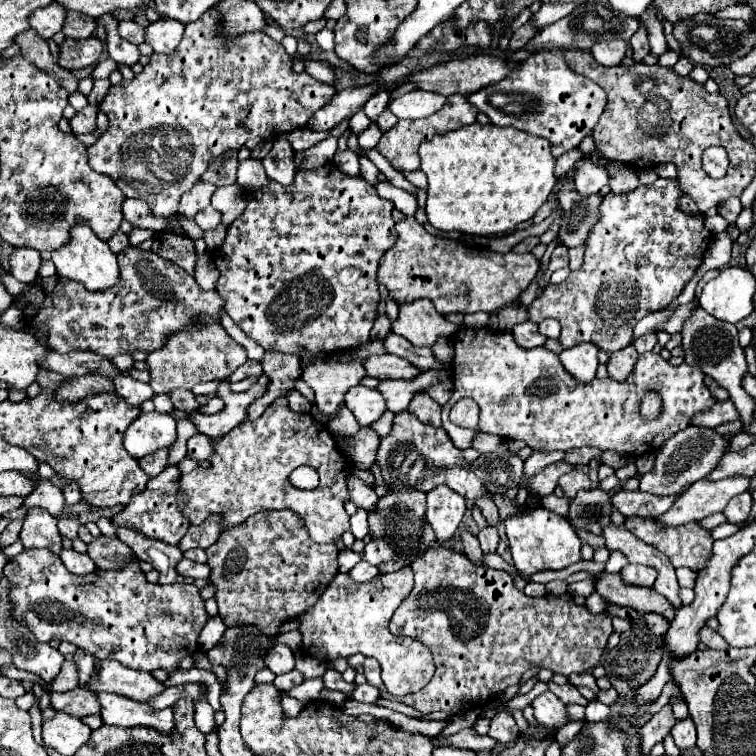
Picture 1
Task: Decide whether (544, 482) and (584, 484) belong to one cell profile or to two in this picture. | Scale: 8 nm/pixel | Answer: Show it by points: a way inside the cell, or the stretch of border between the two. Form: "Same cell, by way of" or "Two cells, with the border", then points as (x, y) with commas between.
Two cells, with the border (557, 486), (558, 480), (564, 474), (567, 474), (568, 472), (573, 472), (575, 469)

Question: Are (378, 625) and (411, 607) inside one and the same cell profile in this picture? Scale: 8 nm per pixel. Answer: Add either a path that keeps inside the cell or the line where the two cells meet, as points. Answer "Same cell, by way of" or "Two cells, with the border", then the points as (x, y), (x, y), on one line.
Two cells, with the border (424, 646), (415, 638), (392, 634), (389, 629), (389, 621), (392, 619), (394, 612), (412, 591), (414, 585), (412, 568)

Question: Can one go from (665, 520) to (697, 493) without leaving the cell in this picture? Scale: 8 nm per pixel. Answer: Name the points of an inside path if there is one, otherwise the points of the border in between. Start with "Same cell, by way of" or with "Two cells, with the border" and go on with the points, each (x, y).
Same cell, by way of (672, 518)

